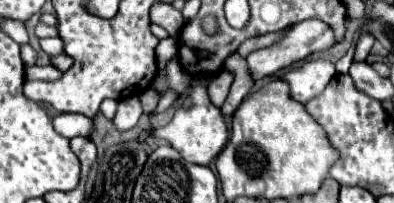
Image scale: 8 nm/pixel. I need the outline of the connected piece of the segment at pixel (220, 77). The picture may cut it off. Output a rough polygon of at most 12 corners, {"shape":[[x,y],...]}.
{"shape":[[226,69],[208,83],[208,95],[222,107],[234,75]]}

